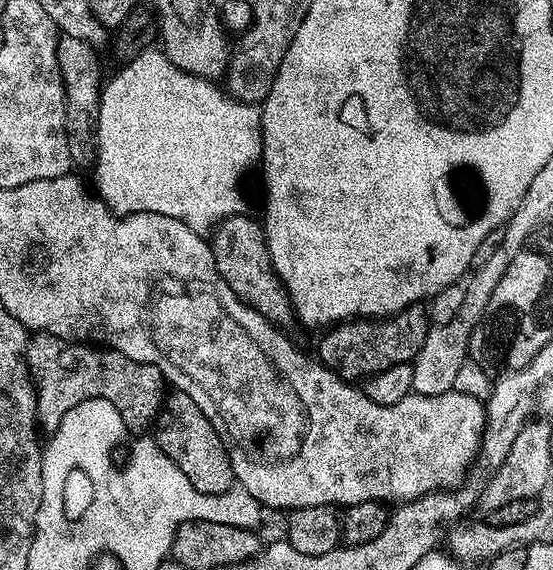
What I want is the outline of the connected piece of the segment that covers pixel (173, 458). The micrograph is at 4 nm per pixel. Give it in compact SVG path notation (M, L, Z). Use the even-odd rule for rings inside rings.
M169 391L164 401L160 403L160 410L154 421L154 439L156 445L168 455L170 462L200 492L224 492L234 484L232 463L228 457L228 447L224 444L219 430L198 410L198 402L190 398L190 394Z

